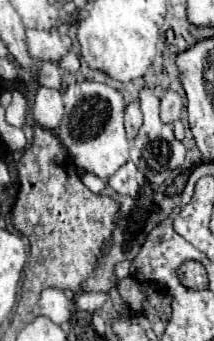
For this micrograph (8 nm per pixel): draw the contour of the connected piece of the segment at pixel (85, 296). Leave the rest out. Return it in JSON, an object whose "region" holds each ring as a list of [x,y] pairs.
{"region":[[[81,292],[73,298],[73,304],[85,312],[97,310],[101,304],[105,304],[105,292]]]}

